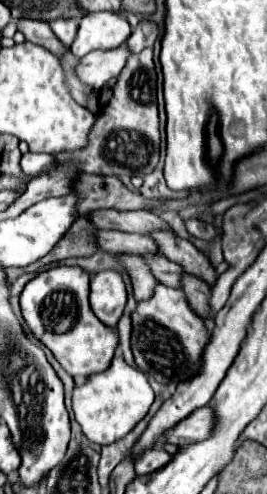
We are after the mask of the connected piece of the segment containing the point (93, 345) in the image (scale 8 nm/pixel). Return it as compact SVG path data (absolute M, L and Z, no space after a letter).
M54 267L28 281L20 295L22 317L28 329L52 351L62 369L72 377L88 377L108 369L118 345L118 335L96 319L90 309L88 283L90 275L80 267Z

